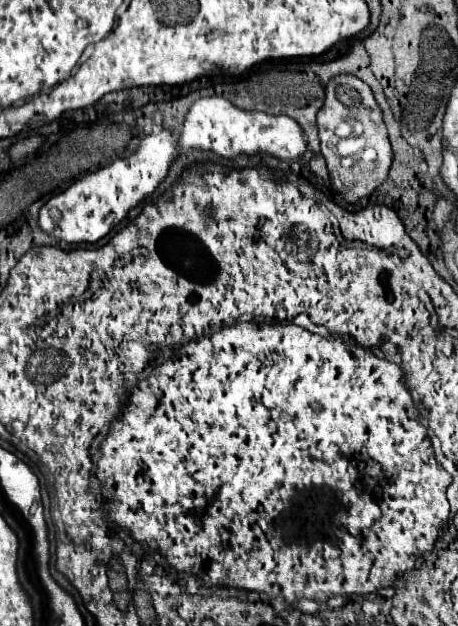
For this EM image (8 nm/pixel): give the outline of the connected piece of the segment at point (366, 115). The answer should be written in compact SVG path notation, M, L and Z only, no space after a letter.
M339 75L331 79L325 103L317 113L317 127L321 153L327 161L335 191L353 205L371 197L373 191L389 177L393 165L393 149L383 121L383 111L377 105L371 87L353 75Z

